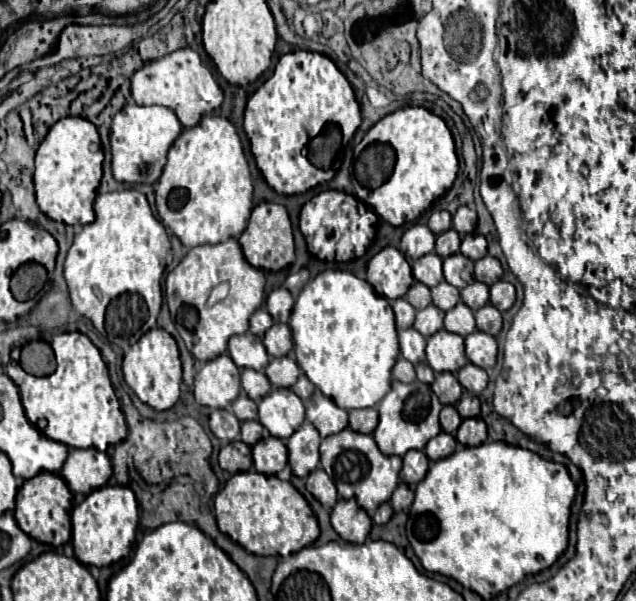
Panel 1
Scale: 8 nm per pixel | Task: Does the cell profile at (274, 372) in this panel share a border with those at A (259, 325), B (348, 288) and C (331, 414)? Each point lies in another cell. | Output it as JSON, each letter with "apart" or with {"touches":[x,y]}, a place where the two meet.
{"A":"apart","B":{"touches":[297,363]},"C":"apart"}

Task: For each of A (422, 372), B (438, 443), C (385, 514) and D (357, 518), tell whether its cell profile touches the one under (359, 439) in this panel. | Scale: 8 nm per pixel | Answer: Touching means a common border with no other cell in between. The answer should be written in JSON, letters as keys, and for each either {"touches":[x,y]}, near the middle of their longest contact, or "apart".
{"A":"apart","B":"apart","C":{"touches":[379,505]},"D":{"touches":[357,504]}}

